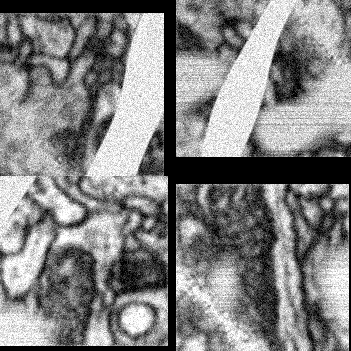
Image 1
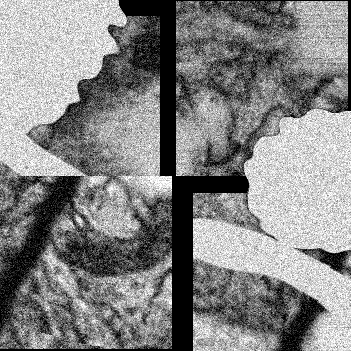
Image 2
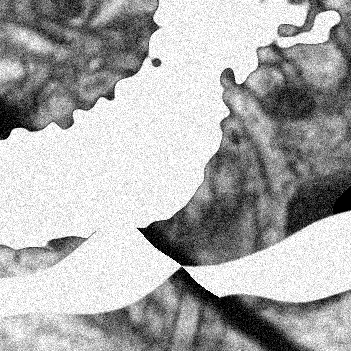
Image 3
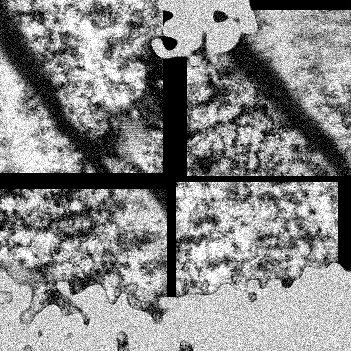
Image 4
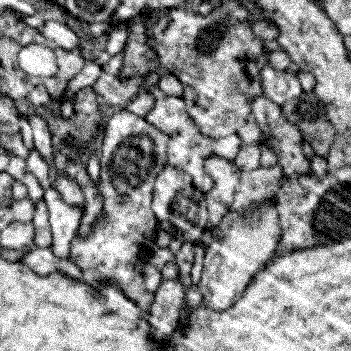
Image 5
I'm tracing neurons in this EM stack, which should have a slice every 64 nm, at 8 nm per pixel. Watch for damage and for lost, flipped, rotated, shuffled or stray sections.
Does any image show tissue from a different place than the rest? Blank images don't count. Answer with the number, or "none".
4

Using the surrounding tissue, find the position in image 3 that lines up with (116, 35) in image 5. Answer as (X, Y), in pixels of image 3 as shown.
(94, 40)

